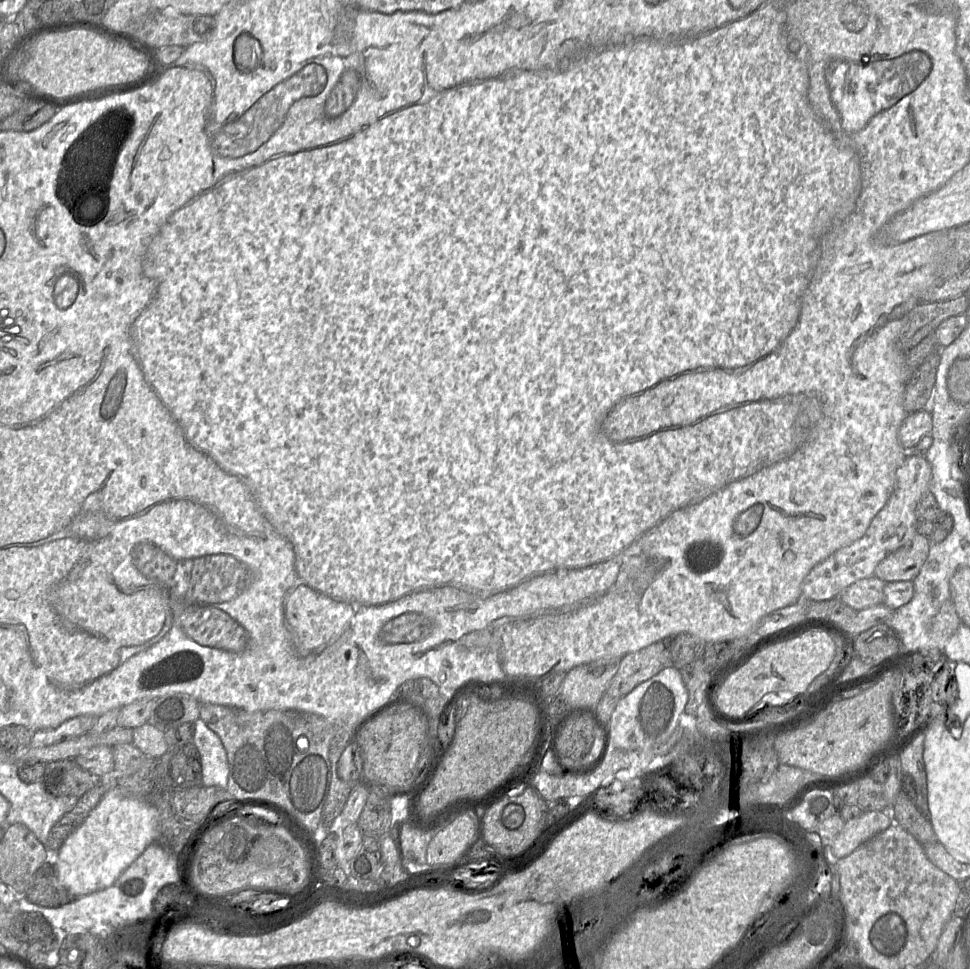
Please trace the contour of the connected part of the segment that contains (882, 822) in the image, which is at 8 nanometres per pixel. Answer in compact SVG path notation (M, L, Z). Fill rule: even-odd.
M867 811L846 821L832 845L834 855L838 859L850 855L861 845L888 829L893 822L886 811Z

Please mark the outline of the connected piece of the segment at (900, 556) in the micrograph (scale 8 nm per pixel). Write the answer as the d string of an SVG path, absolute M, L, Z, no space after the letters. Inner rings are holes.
M920 534L905 546L885 557L875 568L874 576L884 582L913 581L929 553L929 539Z

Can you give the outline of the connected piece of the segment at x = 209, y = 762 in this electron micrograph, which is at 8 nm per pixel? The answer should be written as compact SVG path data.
M201 719L195 721L193 725L193 744L201 757L202 785L227 789L229 765L221 739Z

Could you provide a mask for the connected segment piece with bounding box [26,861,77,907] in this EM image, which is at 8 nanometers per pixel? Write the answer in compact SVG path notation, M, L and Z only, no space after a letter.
M46 861L36 871L33 882L26 892L26 898L41 907L59 907L77 897L61 884L53 861Z

